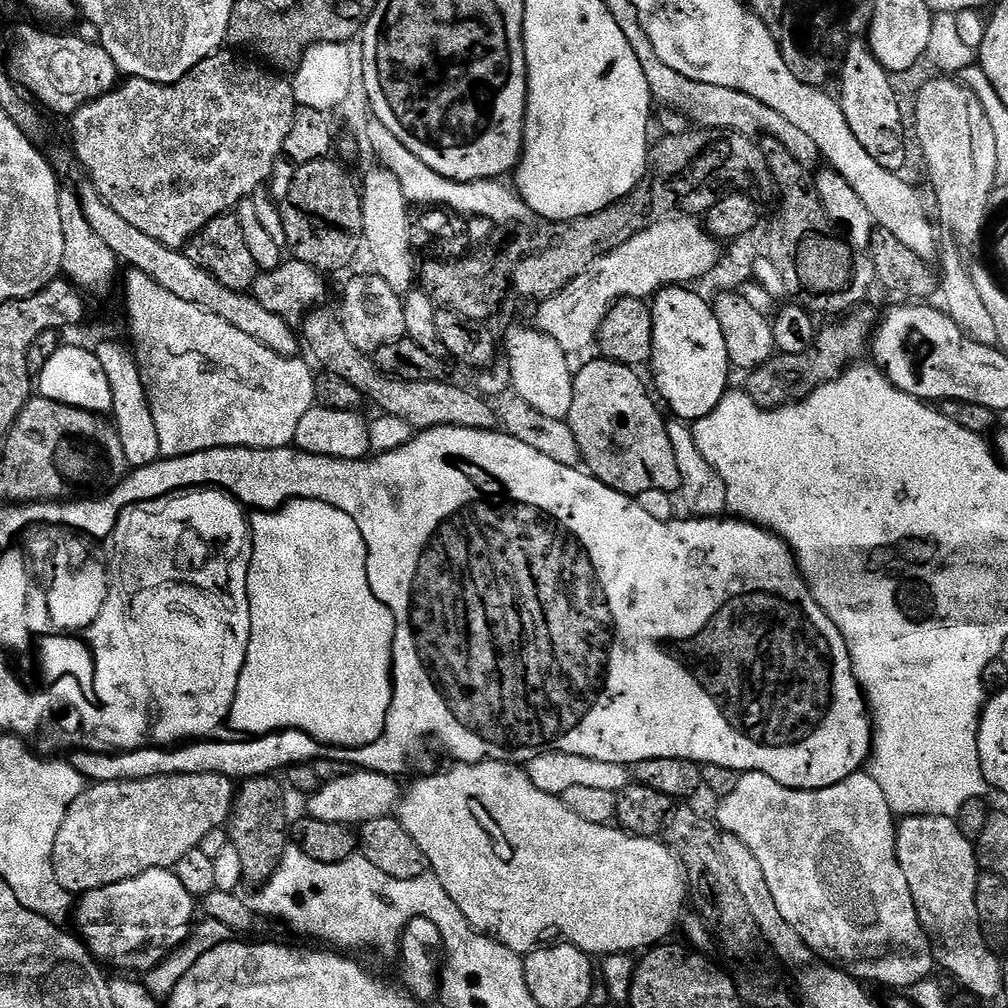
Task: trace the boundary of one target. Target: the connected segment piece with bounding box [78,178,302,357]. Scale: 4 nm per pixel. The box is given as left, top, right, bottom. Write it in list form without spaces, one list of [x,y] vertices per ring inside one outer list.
[[[87,178],[81,180],[80,186],[78,185],[78,193],[82,210],[85,211],[86,221],[90,222],[91,229],[106,242],[107,246],[110,246],[110,250],[113,251],[121,265],[129,264],[127,266],[129,269],[146,274],[151,280],[158,282],[158,286],[170,290],[170,294],[178,294],[178,298],[182,298],[182,302],[202,306],[202,310],[210,310],[210,314],[218,314],[218,318],[230,322],[230,326],[242,330],[242,334],[250,334],[250,338],[254,338],[254,342],[262,342],[262,346],[274,350],[274,354],[295,357],[301,355],[302,340],[293,325],[278,318],[278,314],[270,314],[270,310],[266,310],[256,300],[256,297],[248,292],[235,292],[222,286],[222,282],[218,282],[213,276],[206,274],[206,270],[197,266],[183,251],[167,248],[162,242],[142,234],[142,230],[138,230],[138,226],[130,226],[130,222],[126,222],[126,218],[122,218],[122,214],[118,214],[118,210],[114,210],[100,197],[91,180]]]

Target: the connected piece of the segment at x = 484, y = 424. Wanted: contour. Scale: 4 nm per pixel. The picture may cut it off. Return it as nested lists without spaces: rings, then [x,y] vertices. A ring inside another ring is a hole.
[[[328,306],[312,309],[302,321],[302,340],[312,351],[319,367],[326,372],[339,374],[346,378],[350,386],[354,386],[369,401],[380,407],[381,413],[402,418],[402,422],[410,422],[413,430],[426,428],[469,428],[470,430],[493,431],[498,424],[498,412],[487,404],[489,401],[475,391],[467,392],[453,382],[410,382],[409,380],[394,380],[391,376],[378,370],[375,359],[369,353],[358,350],[354,342],[350,342],[346,330],[342,326],[339,315],[332,312]],[[304,328],[304,332],[303,332]],[[484,400],[485,401],[484,401]]]

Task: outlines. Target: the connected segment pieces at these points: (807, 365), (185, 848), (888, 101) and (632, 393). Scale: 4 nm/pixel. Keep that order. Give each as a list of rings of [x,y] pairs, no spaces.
[[[865,307],[861,312],[853,311],[845,315],[841,319],[845,319],[841,324],[832,324],[824,329],[821,327],[815,333],[813,344],[804,353],[774,354],[765,364],[751,369],[747,373],[748,397],[760,408],[784,408],[787,404],[806,399],[815,388],[821,388],[831,380],[838,379],[841,372],[859,361],[856,359],[863,352],[865,355],[869,351],[870,341],[878,324],[878,316],[871,312],[873,311],[871,307]]]
[[[195,772],[194,774],[166,774],[165,776],[147,776],[141,780],[106,780],[93,783],[85,787],[84,792],[70,806],[65,820],[62,822],[61,830],[58,832],[57,840],[53,846],[53,868],[57,875],[58,882],[66,891],[71,894],[83,894],[90,890],[105,888],[111,884],[117,884],[123,880],[134,878],[138,874],[146,874],[146,870],[155,868],[175,869],[185,854],[190,854],[190,850],[199,848],[201,842],[206,838],[210,830],[224,828],[228,823],[228,817],[232,814],[232,804],[236,800],[238,788],[232,777],[214,774],[213,772]]]
[[[854,38],[853,46],[842,52],[842,58],[844,69],[840,72],[838,99],[840,109],[846,114],[846,122],[850,122],[850,130],[854,130],[866,154],[870,154],[878,166],[898,173],[903,168],[906,151],[905,143],[902,142],[901,115],[898,114],[897,99],[890,86],[890,73],[880,65],[864,38]]]
[[[603,358],[582,365],[572,382],[574,398],[568,425],[574,430],[583,467],[595,480],[633,498],[646,490],[676,494],[680,490],[678,458],[670,446],[666,416],[656,409],[657,401],[654,396],[652,401],[638,373],[635,367]]]

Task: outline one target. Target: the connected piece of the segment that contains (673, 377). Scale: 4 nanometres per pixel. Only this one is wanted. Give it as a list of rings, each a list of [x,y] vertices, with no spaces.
[[[669,286],[661,288],[651,301],[653,316],[653,348],[650,368],[656,375],[660,387],[659,399],[668,403],[667,411],[677,420],[695,422],[708,416],[716,409],[725,392],[729,391],[728,372],[730,361],[726,350],[726,338],[722,338],[722,326],[718,326],[716,309],[708,304],[688,286]]]

